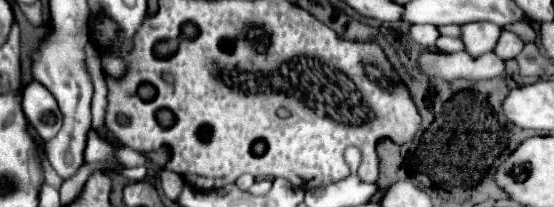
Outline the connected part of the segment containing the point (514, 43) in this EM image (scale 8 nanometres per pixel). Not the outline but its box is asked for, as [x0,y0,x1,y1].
[493,30,523,60]

